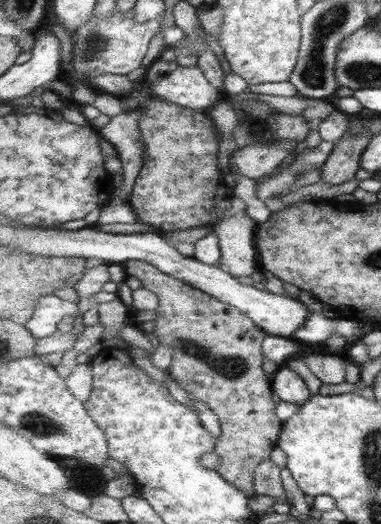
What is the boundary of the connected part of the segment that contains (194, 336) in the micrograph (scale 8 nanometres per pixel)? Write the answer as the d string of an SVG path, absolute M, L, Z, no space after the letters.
M131 259L125 262L125 266L126 276L135 277L141 286L160 296L160 307L155 319L158 327L155 334L159 344L175 349L169 374L181 388L191 394L191 397L202 400L220 416L222 434L218 436L216 444L216 453L220 456L218 471L225 480L233 482L245 494L254 497L257 467L272 458L272 452L280 442L285 423L277 414L278 404L273 400L272 376L265 374L263 370L263 347L268 334L249 316L242 313L240 308L169 276L169 273L163 272L150 262Z

